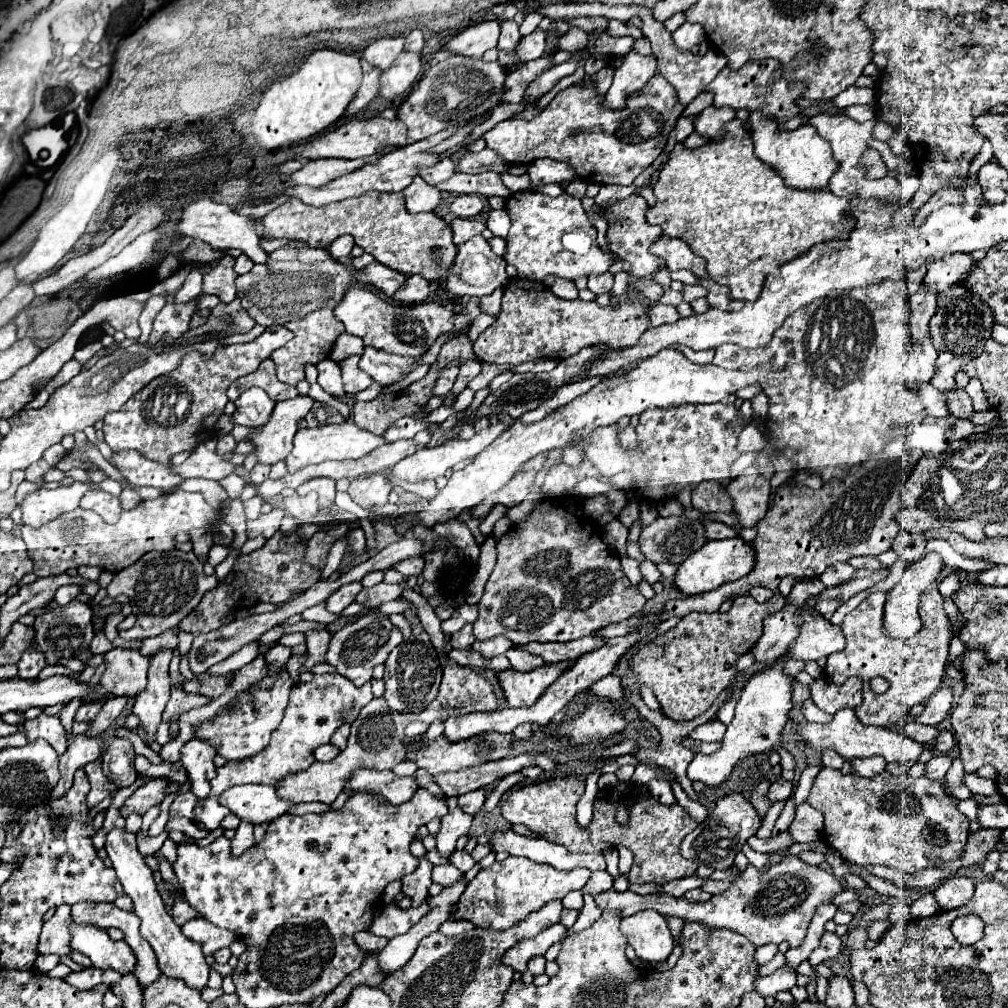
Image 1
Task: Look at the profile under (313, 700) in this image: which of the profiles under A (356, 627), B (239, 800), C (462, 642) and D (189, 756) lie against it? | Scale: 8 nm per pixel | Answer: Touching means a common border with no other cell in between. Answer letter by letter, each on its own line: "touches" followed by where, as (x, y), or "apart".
A: touches (351, 680)
B: touches (236, 785)
C: apart
D: touches (209, 788)

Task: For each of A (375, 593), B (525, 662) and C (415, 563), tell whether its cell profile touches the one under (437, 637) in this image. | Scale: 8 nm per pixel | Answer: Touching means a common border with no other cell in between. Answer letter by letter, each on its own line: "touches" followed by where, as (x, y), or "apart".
A: touches (396, 582)
B: apart
C: touches (399, 572)

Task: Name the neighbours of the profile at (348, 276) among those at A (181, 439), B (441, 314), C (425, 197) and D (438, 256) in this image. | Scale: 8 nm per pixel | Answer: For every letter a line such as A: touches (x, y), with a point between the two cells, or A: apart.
A: touches (283, 344)
B: touches (342, 297)
C: apart
D: touches (390, 267)

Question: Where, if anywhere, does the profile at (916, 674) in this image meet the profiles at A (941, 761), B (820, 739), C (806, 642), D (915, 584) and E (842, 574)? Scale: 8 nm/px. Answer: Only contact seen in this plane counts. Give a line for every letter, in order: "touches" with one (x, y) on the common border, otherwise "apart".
A: apart
B: touches (867, 724)
C: touches (845, 642)
D: touches (917, 611)
E: apart

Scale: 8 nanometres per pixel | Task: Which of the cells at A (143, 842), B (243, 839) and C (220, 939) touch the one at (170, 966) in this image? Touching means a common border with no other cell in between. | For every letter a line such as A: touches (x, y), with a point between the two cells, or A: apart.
A: touches (136, 846)
B: apart
C: touches (193, 940)

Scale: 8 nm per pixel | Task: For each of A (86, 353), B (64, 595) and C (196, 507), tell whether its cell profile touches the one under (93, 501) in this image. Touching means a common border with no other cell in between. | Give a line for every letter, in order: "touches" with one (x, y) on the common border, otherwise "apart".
A: apart
B: apart
C: touches (100, 515)

